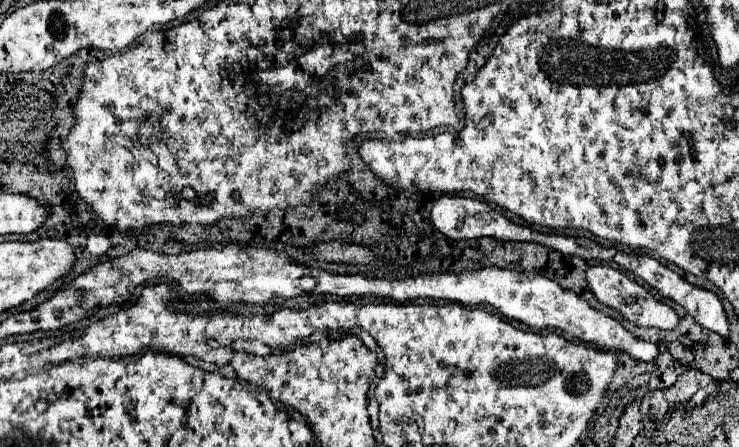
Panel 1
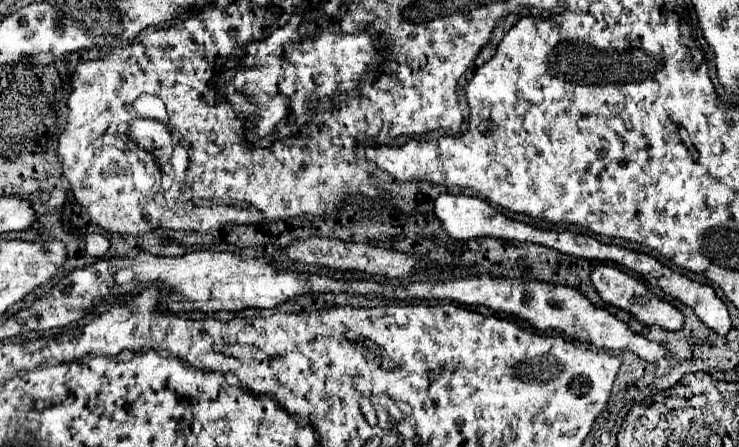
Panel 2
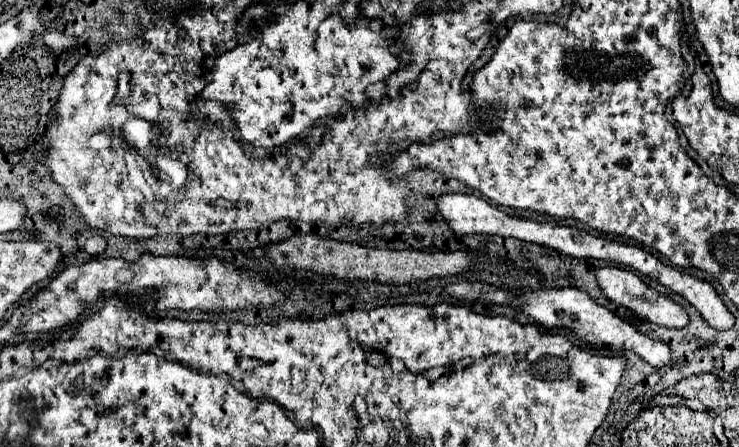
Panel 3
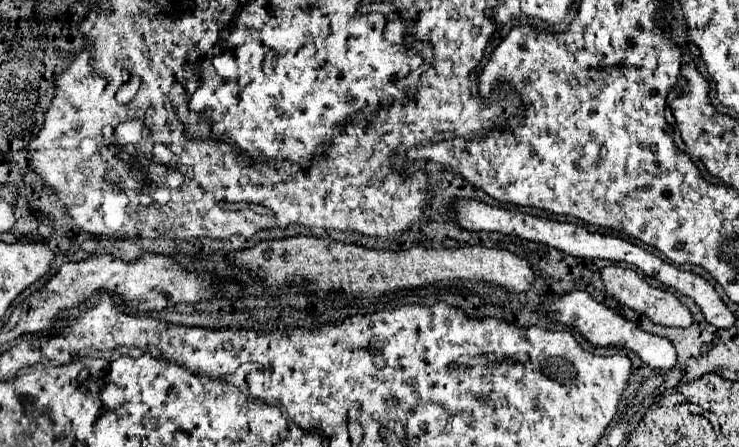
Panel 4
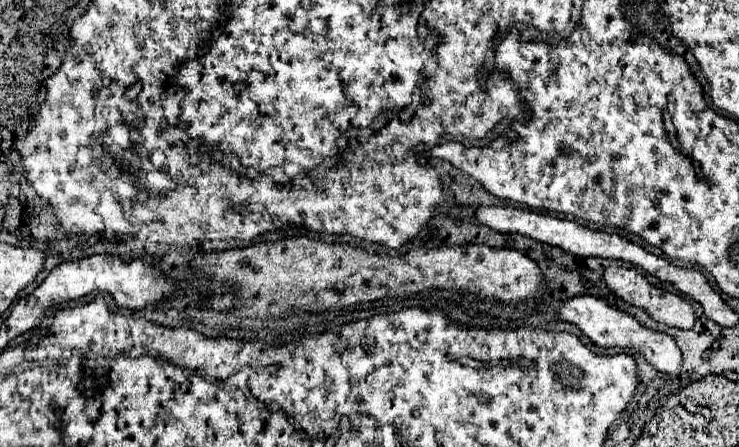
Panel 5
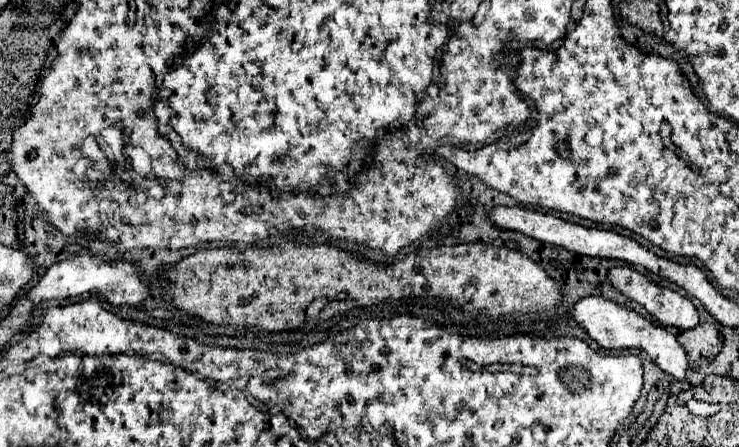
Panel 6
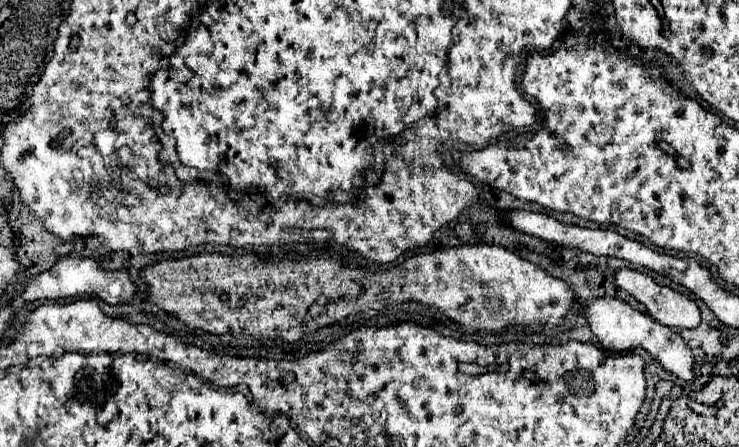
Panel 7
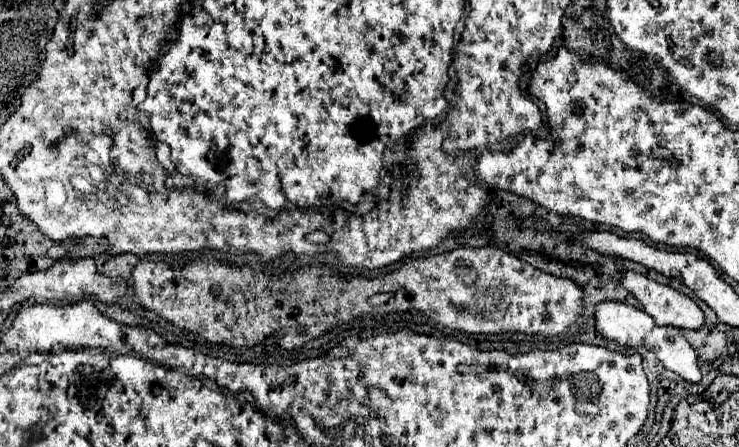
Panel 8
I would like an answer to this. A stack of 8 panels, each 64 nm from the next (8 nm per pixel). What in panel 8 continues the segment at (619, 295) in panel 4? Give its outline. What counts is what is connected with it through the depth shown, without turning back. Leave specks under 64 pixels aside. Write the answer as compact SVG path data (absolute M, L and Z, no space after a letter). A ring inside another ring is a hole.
M624 272L622 286L642 302L644 312L660 326L696 330L704 324L704 314L698 304L670 286L662 286L638 272Z

